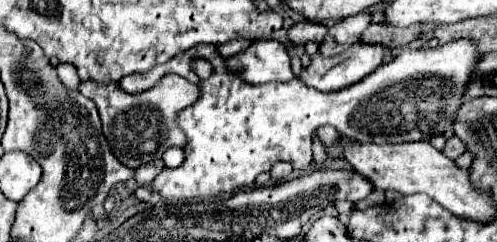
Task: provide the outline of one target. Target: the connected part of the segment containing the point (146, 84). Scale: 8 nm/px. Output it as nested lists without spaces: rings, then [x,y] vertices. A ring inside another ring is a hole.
[[[456,39],[444,45],[438,45],[434,49],[410,49],[402,51],[392,57],[392,61],[384,63],[378,71],[362,79],[360,83],[354,83],[352,87],[344,91],[332,91],[332,93],[320,93],[312,87],[306,87],[300,79],[292,83],[264,83],[264,85],[252,85],[244,83],[240,75],[234,71],[228,71],[224,63],[228,59],[218,53],[214,45],[200,45],[192,47],[192,51],[184,51],[182,55],[172,57],[168,63],[154,67],[148,73],[132,73],[118,81],[120,89],[124,93],[140,93],[152,89],[164,75],[176,73],[200,87],[200,99],[180,115],[176,115],[176,123],[180,123],[180,129],[184,131],[188,139],[188,147],[184,147],[184,163],[176,169],[164,167],[156,179],[150,183],[152,191],[160,195],[166,203],[184,203],[184,201],[210,201],[216,197],[226,197],[236,191],[248,189],[254,185],[254,179],[260,173],[266,173],[272,169],[272,165],[286,161],[292,163],[294,169],[306,169],[312,163],[312,131],[322,125],[342,127],[342,131],[348,131],[348,139],[356,143],[406,143],[406,141],[422,141],[432,139],[436,135],[444,135],[454,119],[458,109],[462,107],[464,87],[472,81],[472,67],[480,61],[480,49],[478,43],[472,39]],[[192,57],[206,57],[212,61],[212,75],[208,79],[200,79],[190,71],[190,59]]]

